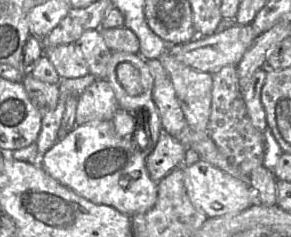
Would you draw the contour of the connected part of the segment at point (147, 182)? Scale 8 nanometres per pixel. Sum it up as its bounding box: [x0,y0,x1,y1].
[38,52,162,217]

